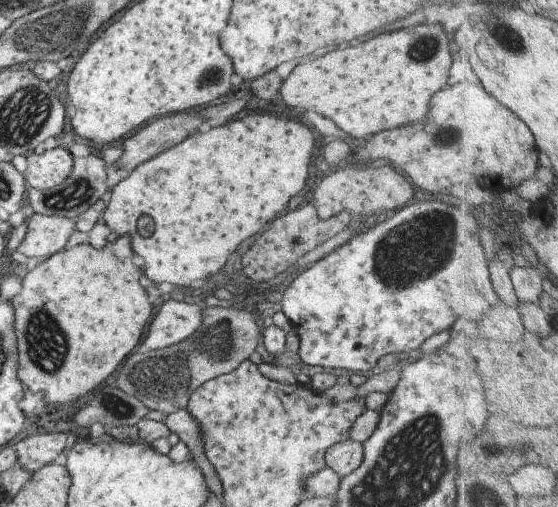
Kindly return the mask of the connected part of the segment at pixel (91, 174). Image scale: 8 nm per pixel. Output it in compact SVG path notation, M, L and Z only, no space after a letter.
M93 151L86 156L73 157L69 174L63 182L48 189L28 187L25 209L42 215L59 215L63 218L70 218L75 222L77 217L83 214L88 206L97 202L101 198L101 194L105 192L104 164L101 156Z

